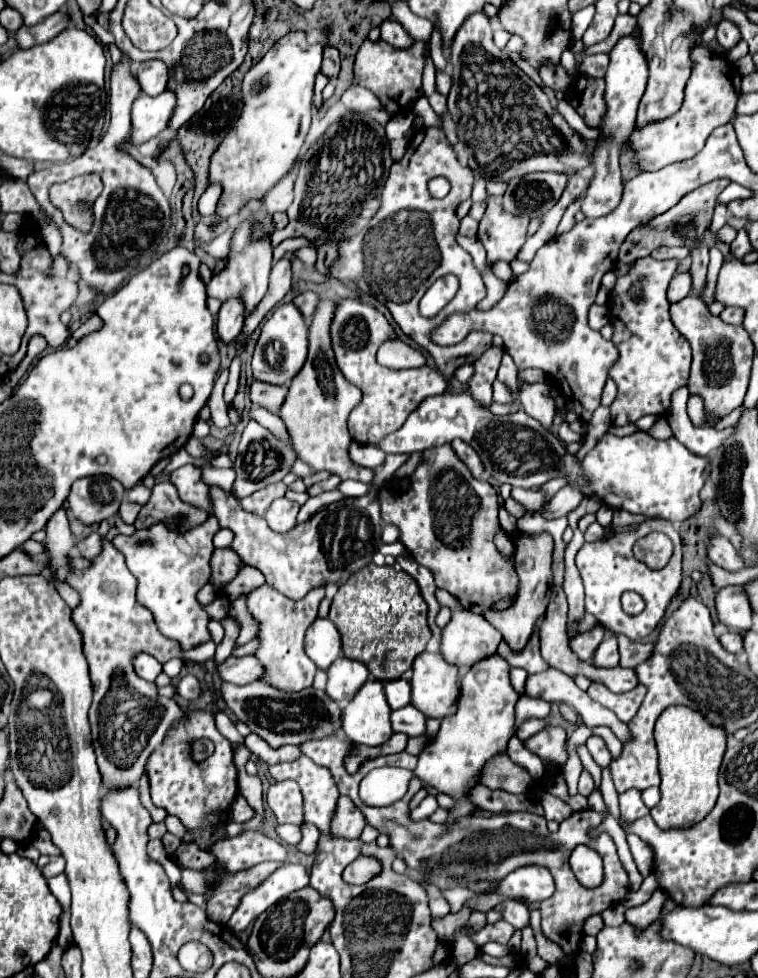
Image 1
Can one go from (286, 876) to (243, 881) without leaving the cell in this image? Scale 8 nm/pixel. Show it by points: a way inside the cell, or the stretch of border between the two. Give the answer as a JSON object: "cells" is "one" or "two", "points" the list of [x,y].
{"cells":"two","points":[[227,925],[235,909],[238,908],[239,901],[242,901],[242,898],[248,892],[258,888],[278,868],[281,868],[283,862]]}

